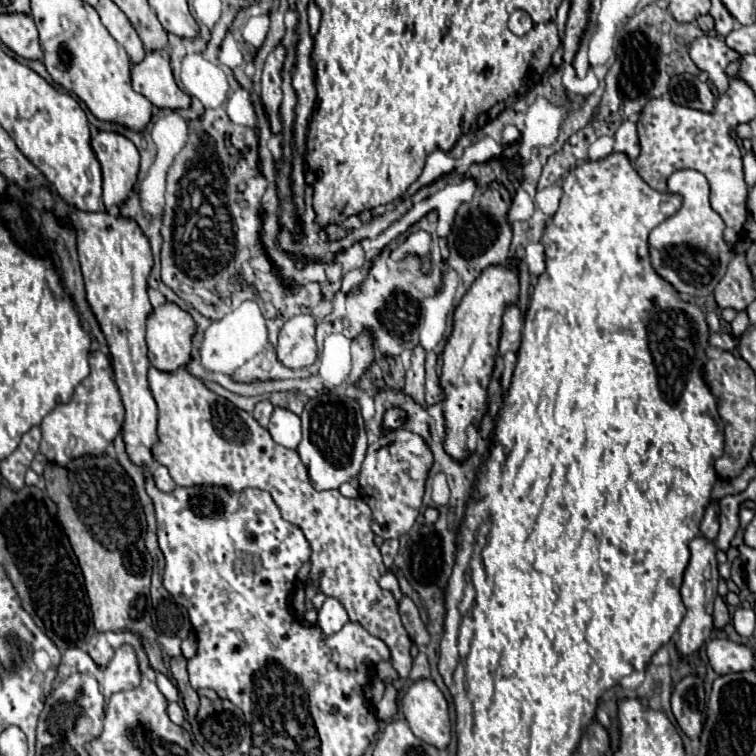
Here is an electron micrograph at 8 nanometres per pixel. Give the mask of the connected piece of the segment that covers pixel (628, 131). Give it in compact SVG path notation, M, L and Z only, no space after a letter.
M624 122L616 136L614 136L614 152L626 154L630 162L636 162L638 154L640 154L640 146L638 146L638 136L636 136L636 124L634 122Z

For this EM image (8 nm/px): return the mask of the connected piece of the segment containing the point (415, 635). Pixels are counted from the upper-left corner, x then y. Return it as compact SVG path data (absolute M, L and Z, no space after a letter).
M402 596L402 600L400 600L400 616L402 616L402 624L404 624L406 632L408 632L408 636L412 638L412 642L418 644L418 646L426 646L430 642L430 636L426 632L424 622L420 620L418 608L412 602L412 598Z

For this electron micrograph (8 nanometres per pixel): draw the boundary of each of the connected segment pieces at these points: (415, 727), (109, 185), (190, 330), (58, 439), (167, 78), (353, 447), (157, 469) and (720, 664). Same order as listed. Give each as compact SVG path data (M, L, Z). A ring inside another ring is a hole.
M432 678L412 682L400 698L400 710L410 724L414 736L446 748L450 742L450 716L448 702Z
M98 132L92 138L92 150L102 166L104 208L122 206L138 180L140 154L136 146L122 134Z
M162 304L158 308L154 308L152 316L148 318L146 324L146 344L148 344L148 358L150 364L162 372L176 372L180 368L186 368L192 362L192 338L196 334L196 322L192 320L192 316L184 310L180 310L176 304Z
M100 350L90 352L90 376L78 384L74 390L74 396L68 404L58 404L40 424L42 430L42 442L40 442L40 452L54 464L66 466L74 458L82 456L106 456L108 446L114 442L114 438L120 434L124 422L124 406L120 400L120 392L112 380L112 370L110 370L110 360L106 354Z
M162 52L146 54L146 58L138 66L132 64L132 86L156 108L186 110L192 102L190 96L178 88L170 62L162 56Z
M338 394L308 400L304 404L300 420L302 420L302 442L298 444L296 452L300 454L300 460L308 470L312 486L318 490L332 490L356 478L368 448L366 424L358 400L348 396L340 398Z
M156 464L156 466L154 466L154 480L156 480L156 486L158 486L162 492L172 492L172 490L176 488L176 484L174 484L168 468L162 466L162 464Z
M710 640L708 642L708 662L718 676L730 672L746 672L752 670L752 648L744 644L736 644L732 640Z

